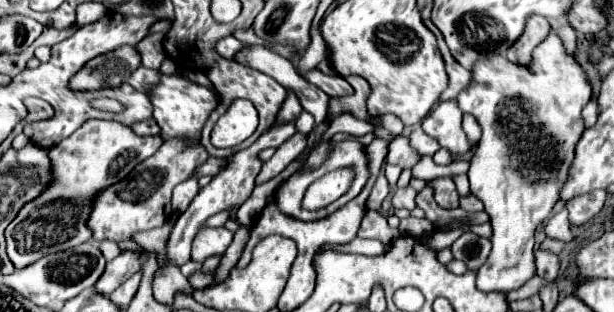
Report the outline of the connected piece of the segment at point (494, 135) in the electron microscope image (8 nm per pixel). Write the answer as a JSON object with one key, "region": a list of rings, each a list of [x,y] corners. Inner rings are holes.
{"region":[[[555,32],[535,48],[529,66],[513,64],[505,56],[479,60],[471,84],[455,98],[461,112],[473,114],[483,128],[477,156],[471,160],[469,184],[471,194],[485,204],[485,212],[491,216],[493,250],[489,266],[477,272],[479,290],[511,292],[537,276],[535,228],[559,202],[575,144],[585,130],[581,110],[591,98],[593,90],[583,68],[573,54],[567,54]],[[513,104],[527,108],[529,124],[537,130],[537,144],[531,144],[529,136],[513,136]]]}

